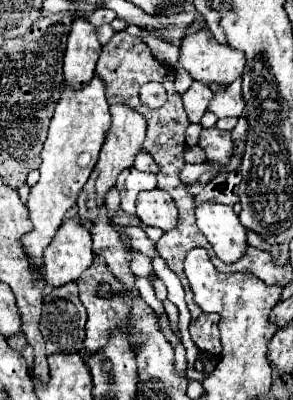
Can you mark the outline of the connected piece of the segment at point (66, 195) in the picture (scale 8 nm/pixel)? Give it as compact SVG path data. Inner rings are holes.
M94 77L94 81L90 81L80 91L66 89L60 101L56 103L56 111L48 129L48 139L40 153L42 157L38 169L40 181L30 187L30 197L26 203L30 209L30 221L34 229L22 237L22 247L38 277L42 275L42 263L44 263L42 251L54 237L56 229L62 225L66 211L72 205L76 205L76 197L98 161L98 153L104 143L104 133L108 131L108 125L110 125L110 111L100 77Z

